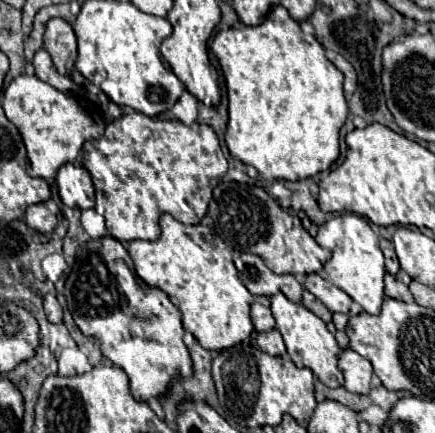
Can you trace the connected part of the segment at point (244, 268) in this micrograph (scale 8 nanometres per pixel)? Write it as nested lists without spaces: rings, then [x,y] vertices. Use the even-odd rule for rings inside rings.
[[[242,254],[236,260],[236,268],[240,272],[242,284],[254,296],[274,296],[282,292],[292,302],[302,300],[304,288],[300,282],[292,274],[274,274],[256,254]]]

